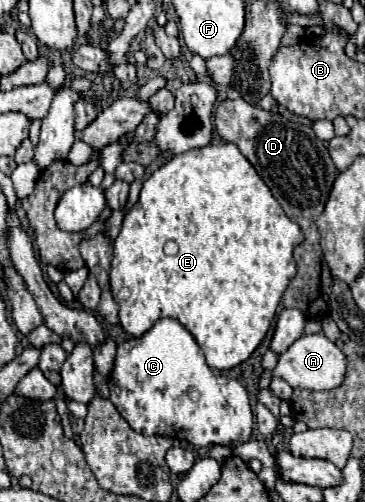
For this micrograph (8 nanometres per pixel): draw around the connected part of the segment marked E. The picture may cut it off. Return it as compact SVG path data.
M218 143L218 145L206 145L206 147L198 147L198 149L190 149L186 153L174 155L170 161L166 161L164 165L160 165L142 185L140 191L140 199L138 203L124 215L124 223L122 223L122 231L114 241L114 251L112 251L112 271L110 271L110 285L112 285L112 295L120 307L120 325L124 327L126 333L140 337L144 335L158 319L164 317L172 317L178 319L196 339L196 343L200 345L200 349L204 351L206 363L212 369L224 371L224 369L232 369L238 363L246 361L252 351L260 345L260 341L264 339L266 331L270 329L270 323L276 315L278 303L288 287L288 283L294 279L296 275L296 263L294 263L294 247L300 245L304 241L304 233L302 229L290 221L284 213L284 209L280 207L280 203L274 199L274 195L270 193L268 185L262 181L262 177L256 173L256 169L250 165L250 161L240 153L240 149L234 143Z

